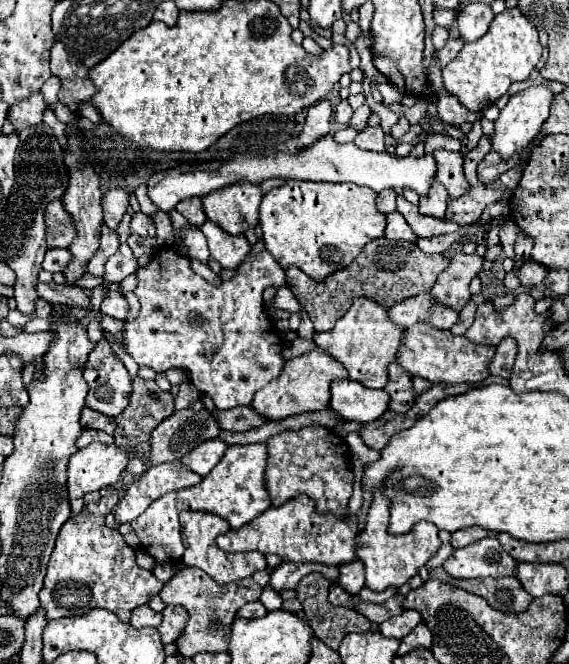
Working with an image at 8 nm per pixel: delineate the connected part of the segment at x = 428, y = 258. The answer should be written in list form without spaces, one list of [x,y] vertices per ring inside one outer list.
[[[386,237],[370,241],[358,259],[352,261],[346,269],[332,273],[322,283],[312,281],[306,273],[298,271],[296,267],[286,269],[286,285],[298,299],[298,303],[306,309],[314,323],[314,331],[330,331],[334,329],[336,321],[344,317],[346,309],[350,309],[352,299],[368,297],[380,303],[382,307],[390,307],[398,301],[408,297],[416,297],[428,289],[432,289],[438,275],[449,265],[449,260],[444,255],[426,255],[418,249],[416,243],[408,241],[390,241]]]

